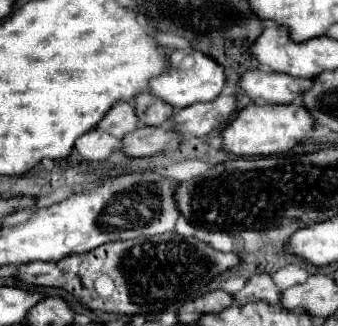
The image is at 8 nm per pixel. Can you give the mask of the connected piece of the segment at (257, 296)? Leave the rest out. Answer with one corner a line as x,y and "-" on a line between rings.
263,273
263,275
253,275
241,291
233,293
233,299
239,305
253,303
253,301
265,301
269,305
277,305
281,299
281,291
273,283
273,279

